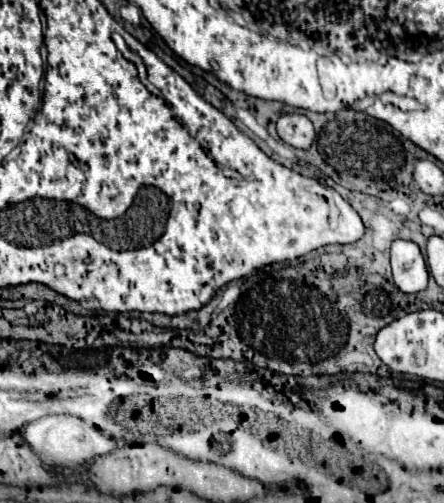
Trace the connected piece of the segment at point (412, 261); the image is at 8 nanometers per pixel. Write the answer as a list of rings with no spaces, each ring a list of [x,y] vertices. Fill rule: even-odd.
[[[396,239],[392,245],[392,275],[404,293],[418,293],[428,285],[428,269],[414,241]]]

